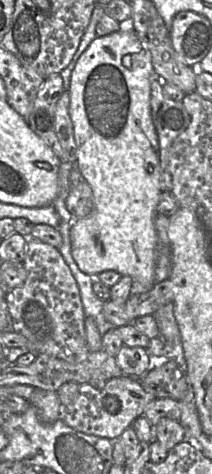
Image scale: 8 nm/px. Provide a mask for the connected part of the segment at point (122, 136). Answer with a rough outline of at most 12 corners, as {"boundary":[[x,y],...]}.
{"boundary":[[96,37],[69,115],[91,213],[71,253],[132,294],[155,281],[159,142],[152,56]]}

